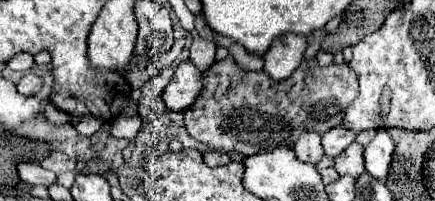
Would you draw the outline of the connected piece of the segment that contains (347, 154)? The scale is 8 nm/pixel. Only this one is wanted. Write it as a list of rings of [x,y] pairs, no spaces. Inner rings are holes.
[[[352,142],[340,156],[334,158],[334,166],[336,166],[336,172],[340,176],[348,174],[348,176],[360,176],[364,172],[364,158],[362,158],[362,152],[364,152],[364,146],[360,146],[358,142]]]

